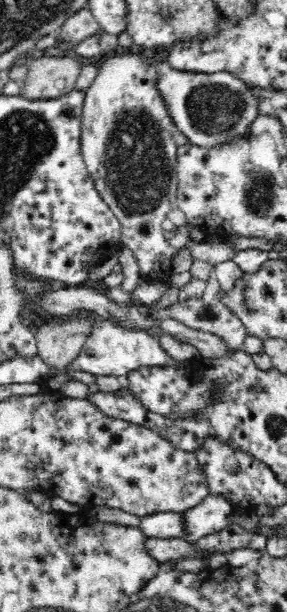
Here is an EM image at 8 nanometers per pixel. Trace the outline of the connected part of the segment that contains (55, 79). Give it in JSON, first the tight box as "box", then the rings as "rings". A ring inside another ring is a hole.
{"box":[22,53,82,100],"rings":[[[67,53],[64,57],[32,54],[22,96],[30,100],[50,100],[75,89],[82,61]]]}

